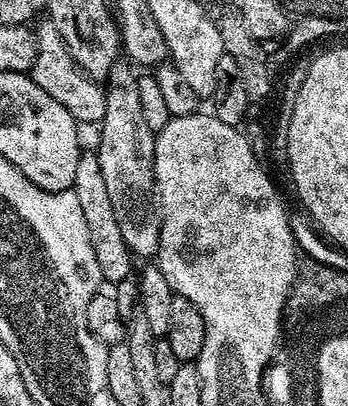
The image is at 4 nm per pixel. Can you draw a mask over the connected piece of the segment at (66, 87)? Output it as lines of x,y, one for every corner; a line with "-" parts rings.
49,19
41,21
33,29
35,58
29,76
35,80
37,87
41,87
41,91
45,91
45,95
57,99
57,103
61,103
61,107
65,107
65,111
69,111
80,126
98,126
105,115
107,94
104,86
79,70
79,64
73,59
69,47
65,47
65,39
61,39
61,31
57,31

